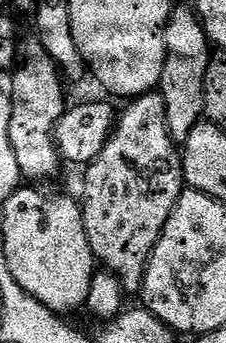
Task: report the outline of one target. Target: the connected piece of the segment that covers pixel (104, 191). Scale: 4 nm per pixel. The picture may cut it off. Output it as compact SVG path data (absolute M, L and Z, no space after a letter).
M160 91L151 93L144 93L141 97L134 97L128 102L129 105L125 110L120 110L119 120L116 122L115 128L109 135L109 141L103 147L103 151L97 156L91 164L84 170L85 173L85 201L83 200L83 208L81 214L83 215L83 223L87 231L87 243L91 243L91 251L94 258L98 262L101 261L108 272L113 273L119 280L121 285L125 288L126 294L137 295L141 292L141 284L145 281L145 272L149 266L149 260L153 254L155 243L159 243L159 235L163 231L163 227L174 216L173 213L177 209L177 204L181 201L181 192L186 192L187 186L185 183L185 172L181 166L181 153L179 152L179 145L173 141L168 129L167 111L165 110L165 103L163 95Z

